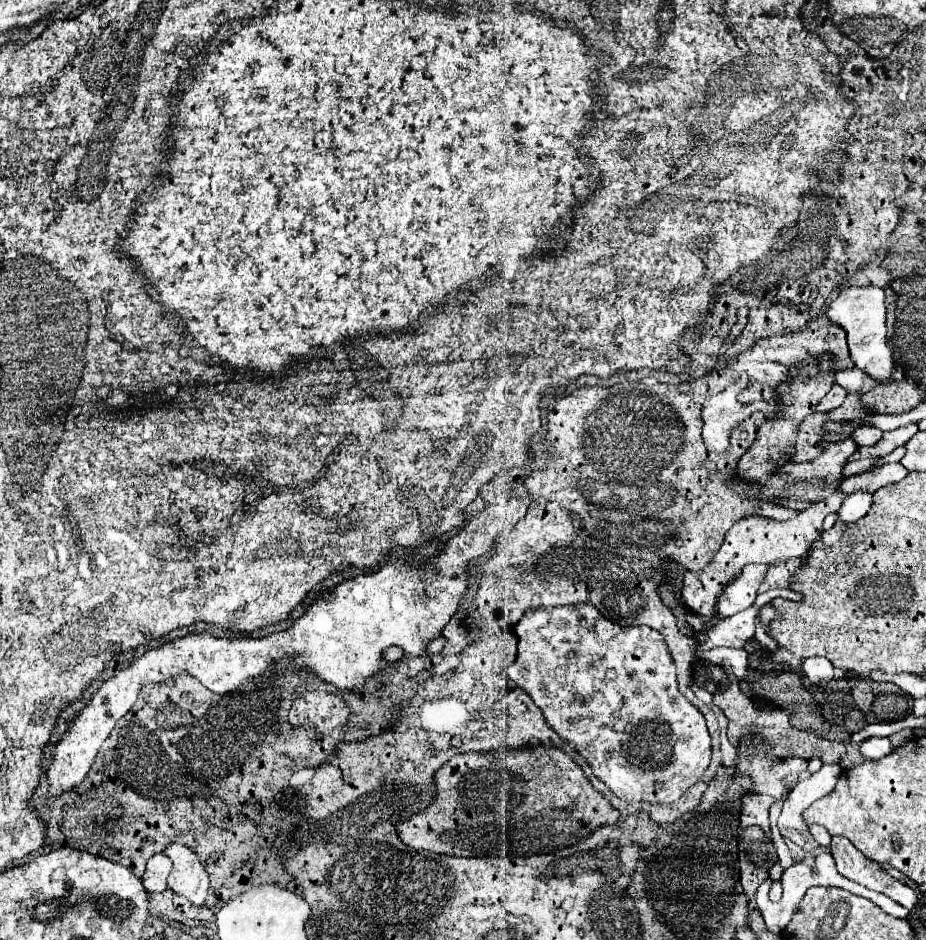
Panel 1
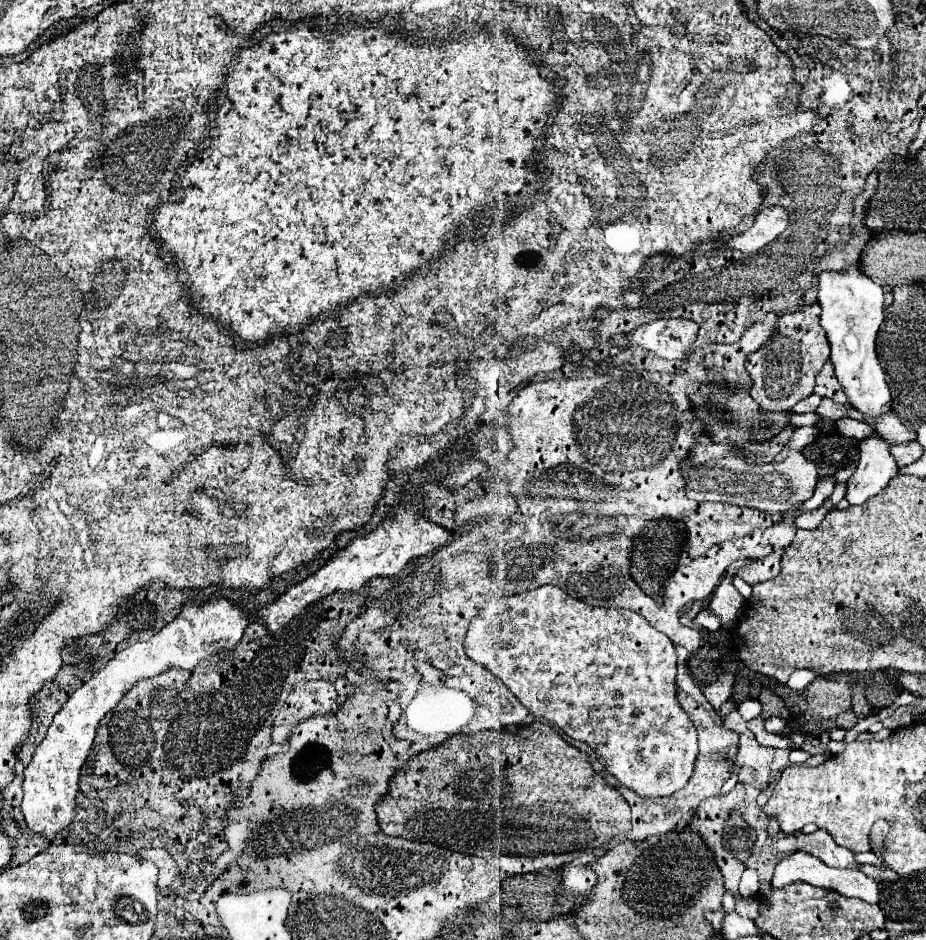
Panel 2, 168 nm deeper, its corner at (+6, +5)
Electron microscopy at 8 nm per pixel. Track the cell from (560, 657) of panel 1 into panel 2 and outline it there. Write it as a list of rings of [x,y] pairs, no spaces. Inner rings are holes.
[[[544,585],[540,589],[532,589],[532,591],[524,591],[518,595],[504,595],[504,597],[494,597],[488,601],[488,605],[480,611],[480,615],[472,621],[466,641],[464,641],[464,649],[466,655],[470,659],[474,659],[476,663],[482,663],[494,677],[502,679],[506,683],[506,687],[514,693],[514,697],[534,715],[540,719],[546,719],[554,725],[558,725],[568,737],[578,739],[588,743],[594,753],[598,755],[600,763],[606,767],[606,771],[610,775],[614,775],[618,779],[620,785],[632,789],[636,795],[646,797],[646,799],[654,799],[654,797],[666,797],[676,793],[678,789],[682,789],[688,779],[692,777],[694,771],[694,763],[698,759],[698,733],[694,723],[690,721],[690,717],[686,715],[686,711],[680,707],[678,697],[676,697],[676,653],[674,653],[674,645],[672,641],[656,631],[642,615],[634,613],[634,611],[626,611],[626,609],[604,609],[604,607],[590,607],[584,601],[578,601],[574,597],[570,597],[568,593],[564,593],[560,587],[556,585]]]

